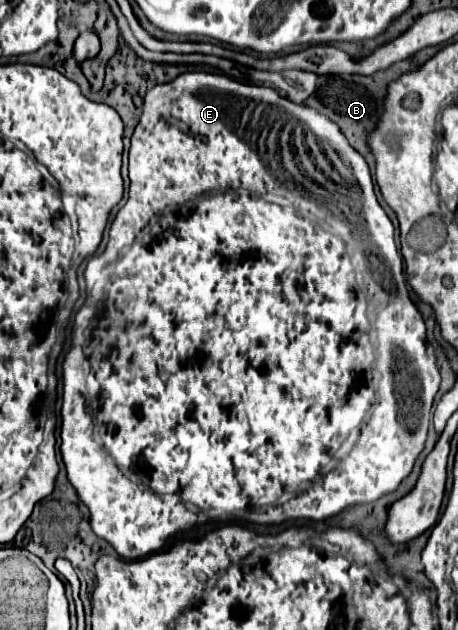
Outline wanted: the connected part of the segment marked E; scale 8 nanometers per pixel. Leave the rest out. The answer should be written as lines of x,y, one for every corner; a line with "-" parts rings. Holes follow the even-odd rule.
186,72
174,78
172,82
158,84
146,92
144,110
132,134
128,176
130,176
128,202
118,210
112,222
106,250
92,257
98,258
94,266
104,264
104,272
100,272
98,268
90,272
108,274
108,276
100,276
100,280
96,280
92,288
88,288
86,284
86,292
90,292
90,298
98,300
96,316
92,316
90,320
86,340
84,338
72,340
72,348
65,355
62,364
61,423
66,424
62,432
62,460
68,472
68,482
74,486
80,502
90,510
90,524
92,524
94,534
110,542
112,548
122,558
136,560
136,558
162,550
172,536
180,532
196,530
200,524
208,522
208,514
212,510
218,510
224,516
228,514
234,518
244,518
254,524
278,526
286,520
318,522
322,518
336,516
342,510
352,508
356,504
372,504
380,500
382,496
394,492
400,486
400,482
412,472
416,458
424,450
426,436
428,436
430,408
432,408
432,400
440,388
442,378
440,378
440,370
436,364
436,350
426,340
424,318
408,294
408,284
406,284
404,270
402,270
402,256
398,254
398,248
394,244
392,220
388,218
388,214
376,200
374,184
372,184
372,176
370,176
370,168
366,160
358,156
358,152
354,152
354,148
350,146
350,142
346,140
338,124
330,122
326,116
322,116
314,108
298,106
286,100
274,88
240,84
222,74
-
206,188
234,189
226,190
226,192
216,192
216,190
206,192
-
138,228
146,228
146,230
142,232
142,236
136,238
-
124,246
128,246
128,250
124,254
118,254
118,248
124,248
-
378,260
382,262
380,266
384,270
384,278
388,278
384,280
382,290
386,290
390,298
382,298
382,292
378,288
-
386,300
390,300
390,306
392,306
390,308
390,354
396,354
394,358
396,362
394,364
396,366
396,414
394,416
392,412
386,414
382,408
380,408
380,414
374,414
378,406
378,388
382,382
382,372
378,370
378,346
380,346
378,322
380,322
380,314
384,318
-
314,480
318,482
310,490
298,492
302,484
314,482
-
284,494
296,494
296,496
284,504
278,504
278,500
-
192,504
200,512
188,512

